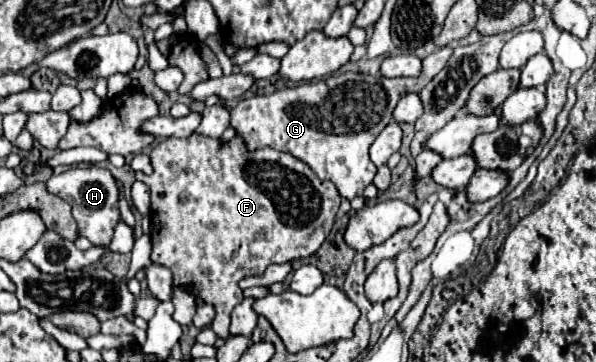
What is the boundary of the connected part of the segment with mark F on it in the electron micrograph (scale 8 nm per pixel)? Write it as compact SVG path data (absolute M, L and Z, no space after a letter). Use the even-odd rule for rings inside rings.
M198 132L188 138L166 138L150 152L150 164L152 174L136 172L136 180L148 184L152 196L152 262L170 268L176 286L192 284L196 298L212 302L216 308L212 330L224 340L230 336L230 312L242 300L238 282L246 276L262 276L270 264L312 256L330 234L340 206L336 186L316 178L304 162L272 148L250 152L240 136L228 144ZM214 158L218 160L216 166L212 164Z

